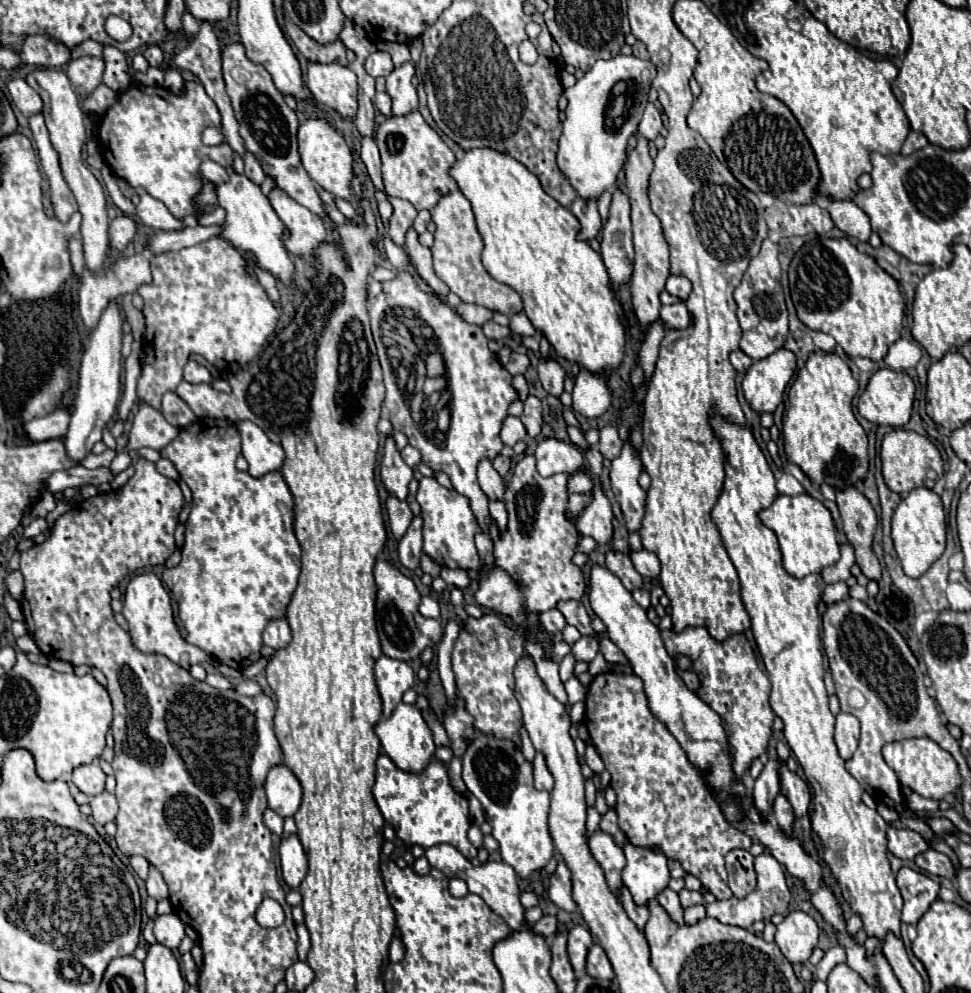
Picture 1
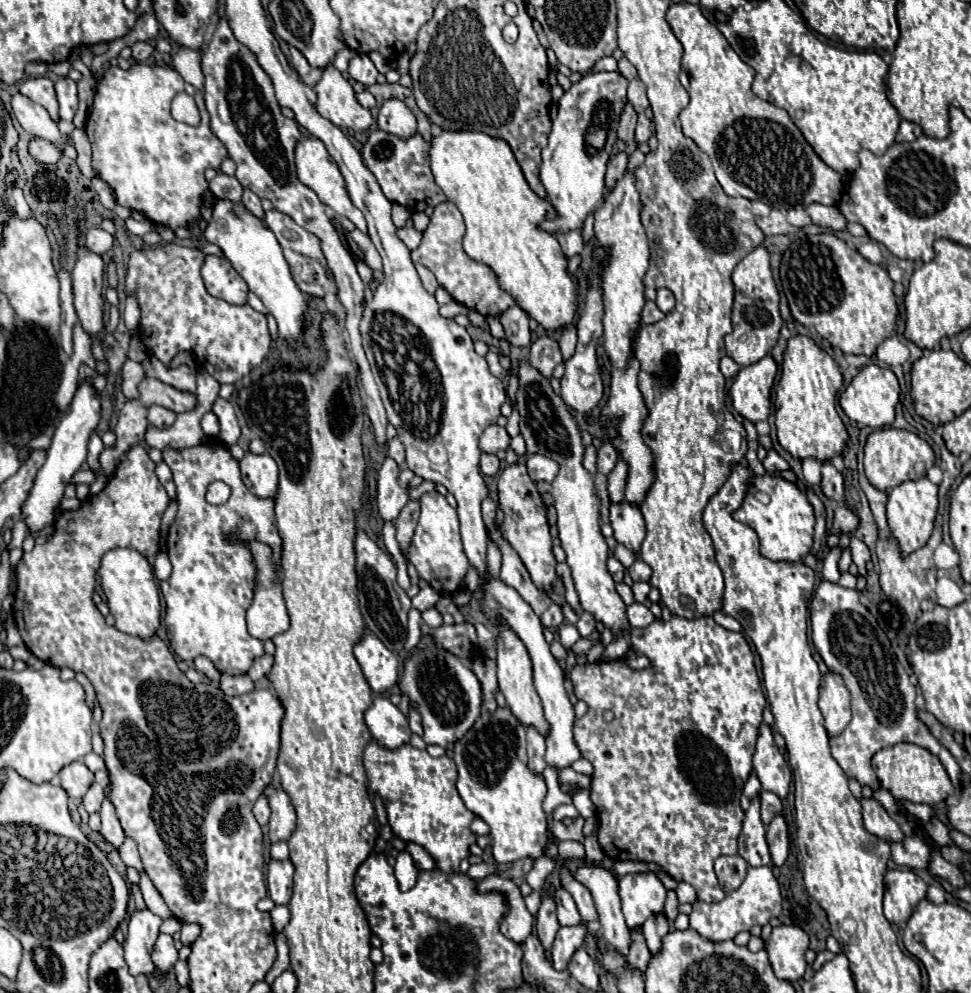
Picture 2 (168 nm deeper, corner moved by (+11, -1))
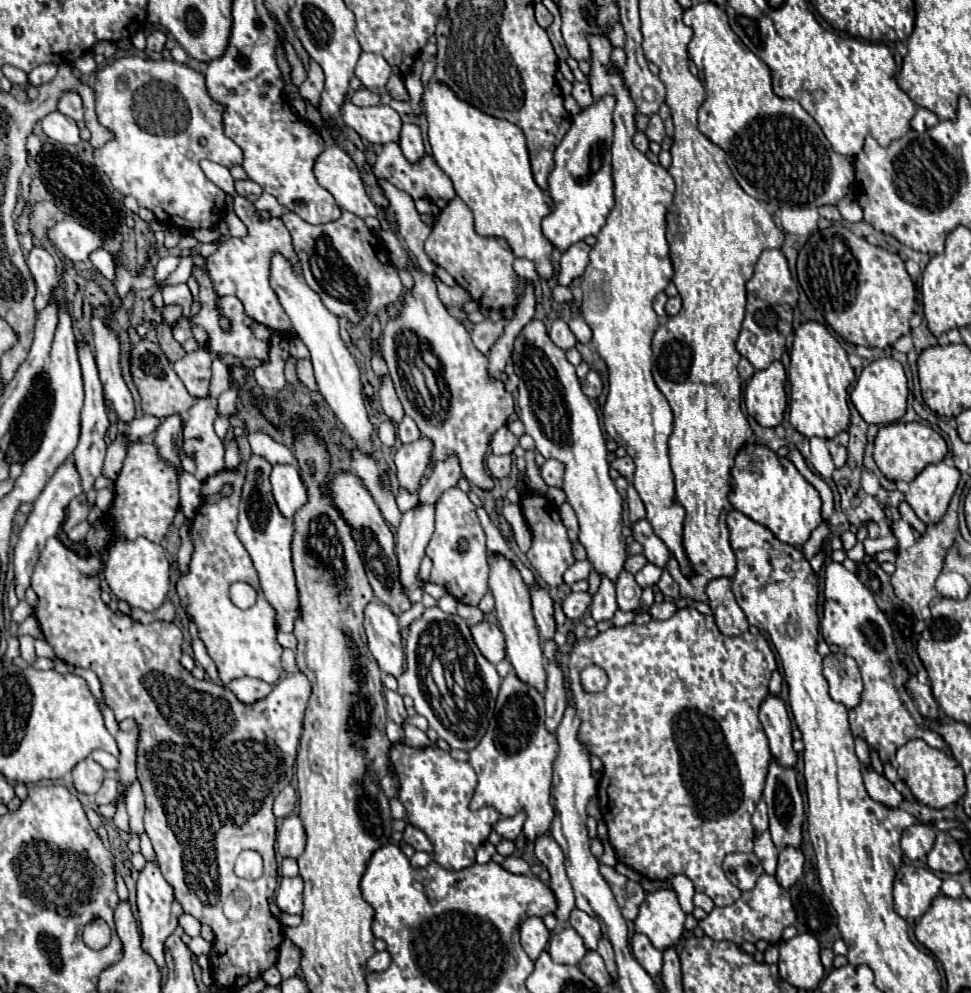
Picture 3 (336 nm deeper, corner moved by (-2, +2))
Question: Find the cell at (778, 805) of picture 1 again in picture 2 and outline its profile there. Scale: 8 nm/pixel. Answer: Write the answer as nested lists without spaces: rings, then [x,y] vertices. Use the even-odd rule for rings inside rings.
[[[776,815],[776,819],[772,819],[772,823],[768,825],[766,841],[768,841],[768,847],[770,847],[772,863],[776,867],[784,865],[784,861],[788,857],[788,829],[786,829],[782,815]]]

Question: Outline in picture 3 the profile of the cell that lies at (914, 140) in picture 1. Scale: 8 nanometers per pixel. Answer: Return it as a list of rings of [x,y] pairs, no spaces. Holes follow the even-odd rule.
[[[917,108],[917,114],[911,120],[911,128],[917,132],[925,132],[925,130],[933,128],[937,122],[939,122],[939,118],[933,112],[929,112],[927,108]]]

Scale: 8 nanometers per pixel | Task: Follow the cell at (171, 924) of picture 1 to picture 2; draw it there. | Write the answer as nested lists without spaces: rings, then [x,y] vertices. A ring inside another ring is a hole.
[[[162,935],[158,937],[154,949],[152,949],[152,961],[158,969],[160,975],[168,975],[168,971],[176,965],[178,961],[178,951],[174,947],[174,941],[170,935]]]

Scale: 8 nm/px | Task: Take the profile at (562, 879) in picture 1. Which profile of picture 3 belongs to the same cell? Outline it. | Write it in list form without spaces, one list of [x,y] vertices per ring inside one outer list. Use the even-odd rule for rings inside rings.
[[[575,908],[575,910],[571,912],[569,924],[581,934],[581,938],[585,940],[585,946],[587,946],[589,950],[595,950],[597,940],[599,940],[599,934],[601,934],[601,926],[597,924],[597,920],[593,920],[589,914],[585,914],[585,912],[581,912],[579,908]]]

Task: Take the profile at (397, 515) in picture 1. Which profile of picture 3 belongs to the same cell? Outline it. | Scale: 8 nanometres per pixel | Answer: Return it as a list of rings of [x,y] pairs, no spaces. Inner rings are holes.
[[[419,438],[413,444],[403,444],[395,454],[395,472],[399,486],[411,494],[417,494],[419,480],[431,462],[431,442]]]

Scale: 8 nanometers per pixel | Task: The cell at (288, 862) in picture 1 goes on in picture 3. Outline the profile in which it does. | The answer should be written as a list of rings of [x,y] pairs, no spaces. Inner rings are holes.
[[[301,876],[281,878],[279,890],[275,894],[275,904],[281,908],[281,912],[301,914],[301,910],[303,910],[301,892],[303,892],[303,880],[301,880]]]

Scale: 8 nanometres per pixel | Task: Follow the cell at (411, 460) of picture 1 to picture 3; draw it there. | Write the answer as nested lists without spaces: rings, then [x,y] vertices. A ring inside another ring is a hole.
[[[405,416],[405,418],[397,424],[397,436],[399,436],[399,440],[401,440],[403,444],[411,444],[413,440],[419,440],[419,438],[421,438],[417,424],[415,424],[409,416]]]

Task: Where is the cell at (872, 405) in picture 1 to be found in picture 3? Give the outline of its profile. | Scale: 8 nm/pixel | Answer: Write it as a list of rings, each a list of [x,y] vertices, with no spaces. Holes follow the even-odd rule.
[[[879,358],[879,360],[873,360],[867,368],[863,368],[849,396],[857,412],[863,416],[867,424],[891,424],[905,416],[907,394],[909,394],[909,388],[907,388],[907,376],[903,372],[903,366],[893,358]]]

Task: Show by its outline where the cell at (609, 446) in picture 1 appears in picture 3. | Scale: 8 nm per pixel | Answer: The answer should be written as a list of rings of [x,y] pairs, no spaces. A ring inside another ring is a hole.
[[[623,456],[623,458],[615,458],[613,462],[611,462],[611,466],[621,474],[621,476],[625,476],[629,482],[633,480],[633,472],[635,472],[635,464],[633,464],[633,460],[629,458],[629,456]]]

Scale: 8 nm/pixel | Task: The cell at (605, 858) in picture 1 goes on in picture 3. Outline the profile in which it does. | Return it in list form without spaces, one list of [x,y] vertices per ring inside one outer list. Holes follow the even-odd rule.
[[[633,932],[631,934],[631,950],[633,956],[637,958],[637,962],[651,974],[661,974],[661,952],[657,952],[657,948],[653,948],[653,944],[649,944],[647,936],[641,936],[641,932]]]

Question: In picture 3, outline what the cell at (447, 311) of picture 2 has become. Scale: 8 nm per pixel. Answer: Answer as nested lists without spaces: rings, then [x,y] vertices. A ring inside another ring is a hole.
[[[435,278],[435,282],[437,282],[437,292],[439,292],[439,298],[441,298],[441,302],[443,302],[445,306],[461,308],[461,306],[463,306],[463,302],[465,302],[465,300],[469,300],[469,294],[467,294],[461,286],[449,288],[449,286],[445,286],[443,282],[439,282],[437,278]]]

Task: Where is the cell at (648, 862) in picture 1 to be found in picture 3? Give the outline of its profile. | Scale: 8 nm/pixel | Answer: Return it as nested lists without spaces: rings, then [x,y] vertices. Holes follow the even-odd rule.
[[[675,890],[649,892],[639,906],[635,930],[645,934],[659,950],[675,946],[683,934],[685,912],[679,906]]]

